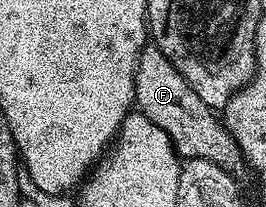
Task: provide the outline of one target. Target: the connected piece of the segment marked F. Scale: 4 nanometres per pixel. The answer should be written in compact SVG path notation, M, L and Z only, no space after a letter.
M153 42L143 48L134 79L134 103L137 111L146 115L172 142L174 151L183 161L192 158L208 158L208 162L216 162L224 171L234 174L238 167L243 167L242 151L236 146L236 140L227 130L219 113L208 107L192 86L184 82L184 76L164 58L164 54Z

